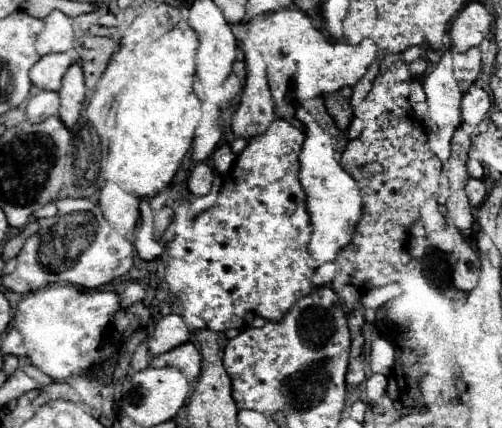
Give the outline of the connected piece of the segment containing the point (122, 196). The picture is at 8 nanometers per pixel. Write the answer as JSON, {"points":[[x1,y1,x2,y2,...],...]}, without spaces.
{"points":[[106,182,100,190,100,208,110,226,126,236,140,216,138,212,138,196,130,196,130,192,118,188,114,182]]}

